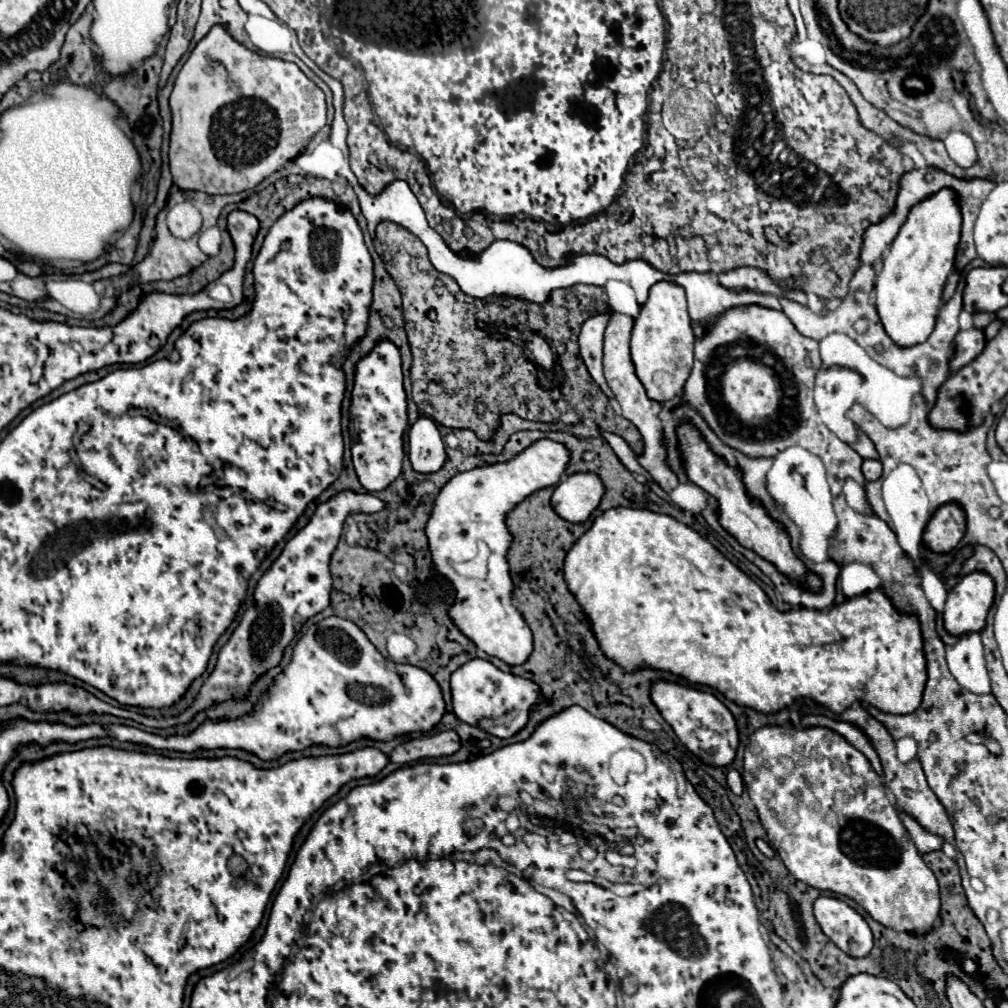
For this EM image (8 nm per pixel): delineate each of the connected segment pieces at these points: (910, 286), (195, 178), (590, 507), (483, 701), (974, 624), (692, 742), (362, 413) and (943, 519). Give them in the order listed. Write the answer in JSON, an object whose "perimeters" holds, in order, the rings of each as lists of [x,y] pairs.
{"perimeters":[[[[944,187],[910,209],[906,223],[892,241],[876,279],[876,309],[888,337],[896,345],[910,347],[926,341],[932,333],[942,307],[946,279],[954,269],[960,229],[962,213],[958,193]]],[[[224,25],[212,31],[194,47],[180,69],[170,95],[170,173],[182,191],[242,193],[254,189],[264,177],[284,167],[304,151],[310,137],[326,123],[324,93],[290,61],[264,57],[236,43]]],[[[574,473],[564,477],[552,495],[554,511],[570,521],[584,523],[604,497],[604,483],[596,473]]],[[[472,659],[458,667],[450,677],[450,689],[454,715],[464,723],[476,725],[482,731],[500,739],[514,737],[528,723],[532,707],[548,703],[548,699],[544,699],[540,687],[534,681],[504,673],[486,659]]],[[[974,571],[962,577],[950,589],[942,611],[946,631],[952,635],[982,631],[994,603],[994,595],[994,579],[986,571]]],[[[654,681],[650,697],[666,723],[674,729],[678,739],[706,765],[728,767],[734,761],[738,749],[738,729],[732,713],[722,701],[718,701],[708,691],[698,691],[694,687],[684,687],[674,681]]],[[[378,341],[372,353],[356,363],[350,399],[350,451],[356,475],[366,491],[386,489],[402,471],[404,431],[408,429],[408,401],[403,381],[400,351],[392,341]]],[[[950,503],[940,507],[932,515],[924,531],[924,541],[930,549],[938,553],[948,553],[958,545],[962,535],[964,535],[964,511],[958,505]]]]}

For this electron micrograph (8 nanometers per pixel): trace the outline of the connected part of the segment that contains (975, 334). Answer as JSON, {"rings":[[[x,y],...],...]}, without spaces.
{"rings":[[[970,327],[966,331],[960,331],[956,335],[956,353],[954,353],[954,359],[950,361],[952,373],[968,365],[972,359],[976,359],[982,353],[984,345],[986,345],[986,339],[984,339],[982,329]]]}

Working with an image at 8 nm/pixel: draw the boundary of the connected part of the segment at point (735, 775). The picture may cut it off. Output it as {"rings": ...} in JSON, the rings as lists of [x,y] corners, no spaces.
{"rings":[[[729,768],[726,775],[726,782],[730,790],[740,796],[744,791],[742,775],[735,769]]]}

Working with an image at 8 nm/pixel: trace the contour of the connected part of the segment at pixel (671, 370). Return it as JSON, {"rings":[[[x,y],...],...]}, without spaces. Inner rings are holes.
{"rings":[[[656,283],[650,289],[648,301],[640,309],[640,317],[634,321],[632,331],[632,363],[636,375],[644,385],[648,399],[668,403],[682,395],[684,383],[692,371],[692,351],[694,351],[694,331],[686,307],[684,289],[674,283]]]}

